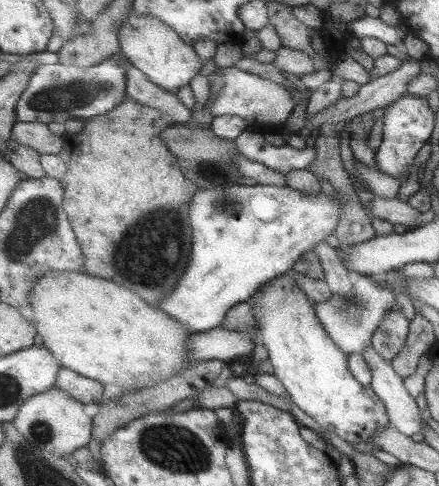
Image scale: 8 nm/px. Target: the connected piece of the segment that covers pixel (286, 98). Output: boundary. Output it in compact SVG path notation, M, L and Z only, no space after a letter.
M234 65L228 68L219 68L218 72L225 77L225 84L218 94L218 100L212 102L212 106L209 107L215 117L236 115L242 117L242 120L248 124L262 122L271 125L272 123L284 123L288 115L292 113L296 100L280 83L262 79L262 77L248 73Z

